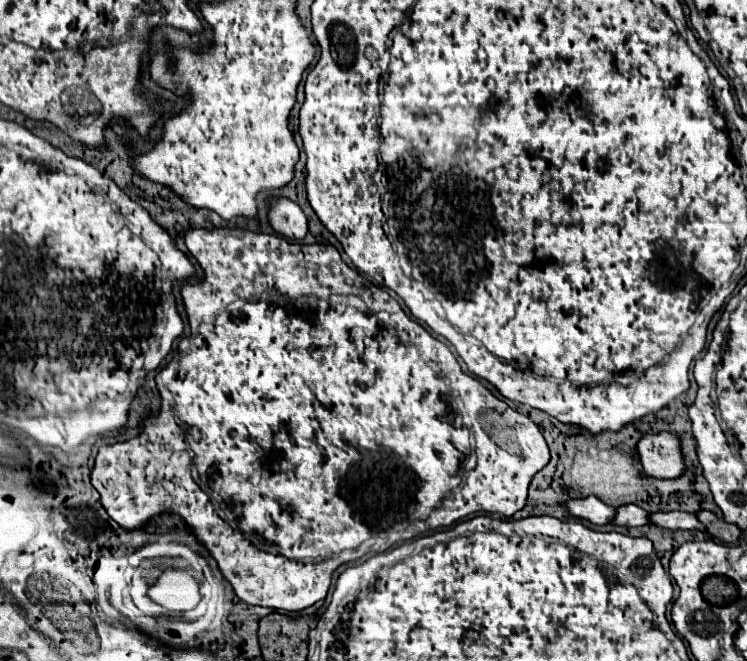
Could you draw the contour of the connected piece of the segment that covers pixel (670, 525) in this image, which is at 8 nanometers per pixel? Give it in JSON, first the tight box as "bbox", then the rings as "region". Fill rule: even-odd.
{"bbox":[652,511,704,531],"region":[[[684,511],[654,513],[652,523],[666,527],[666,529],[698,529],[698,531],[704,531],[704,525],[698,521],[698,517],[694,513],[684,513]]]}

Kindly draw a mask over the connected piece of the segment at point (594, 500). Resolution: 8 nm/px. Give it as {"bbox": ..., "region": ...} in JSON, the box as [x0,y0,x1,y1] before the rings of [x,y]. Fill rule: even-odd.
{"bbox":[564,497,616,525],"region":[[[586,497],[586,499],[572,499],[564,505],[574,517],[588,519],[594,525],[608,525],[612,523],[616,509],[600,501],[598,497]]]}

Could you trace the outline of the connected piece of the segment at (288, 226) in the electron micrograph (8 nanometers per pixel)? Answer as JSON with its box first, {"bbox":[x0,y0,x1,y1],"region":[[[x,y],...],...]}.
{"bbox":[270,197,308,241],"region":[[[286,197],[270,203],[270,225],[276,233],[294,241],[304,239],[308,231],[308,219],[304,211]]]}

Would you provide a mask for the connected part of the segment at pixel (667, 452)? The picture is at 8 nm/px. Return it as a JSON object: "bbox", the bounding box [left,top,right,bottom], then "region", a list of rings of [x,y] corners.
{"bbox":[638,431,686,479],"region":[[[662,431],[654,435],[644,435],[638,443],[638,453],[644,473],[648,473],[650,477],[676,479],[686,471],[678,433]]]}

